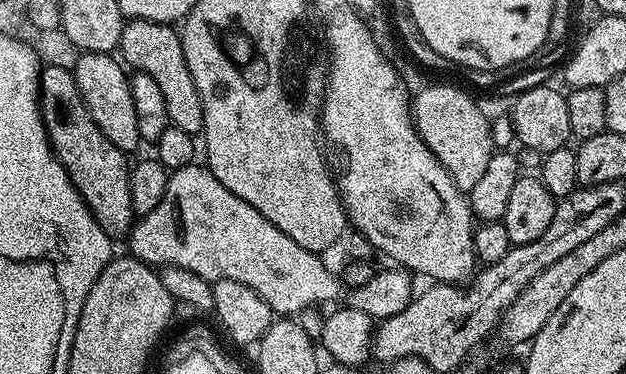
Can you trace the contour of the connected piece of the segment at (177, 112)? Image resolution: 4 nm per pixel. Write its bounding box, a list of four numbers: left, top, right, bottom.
[118,18,203,136]

